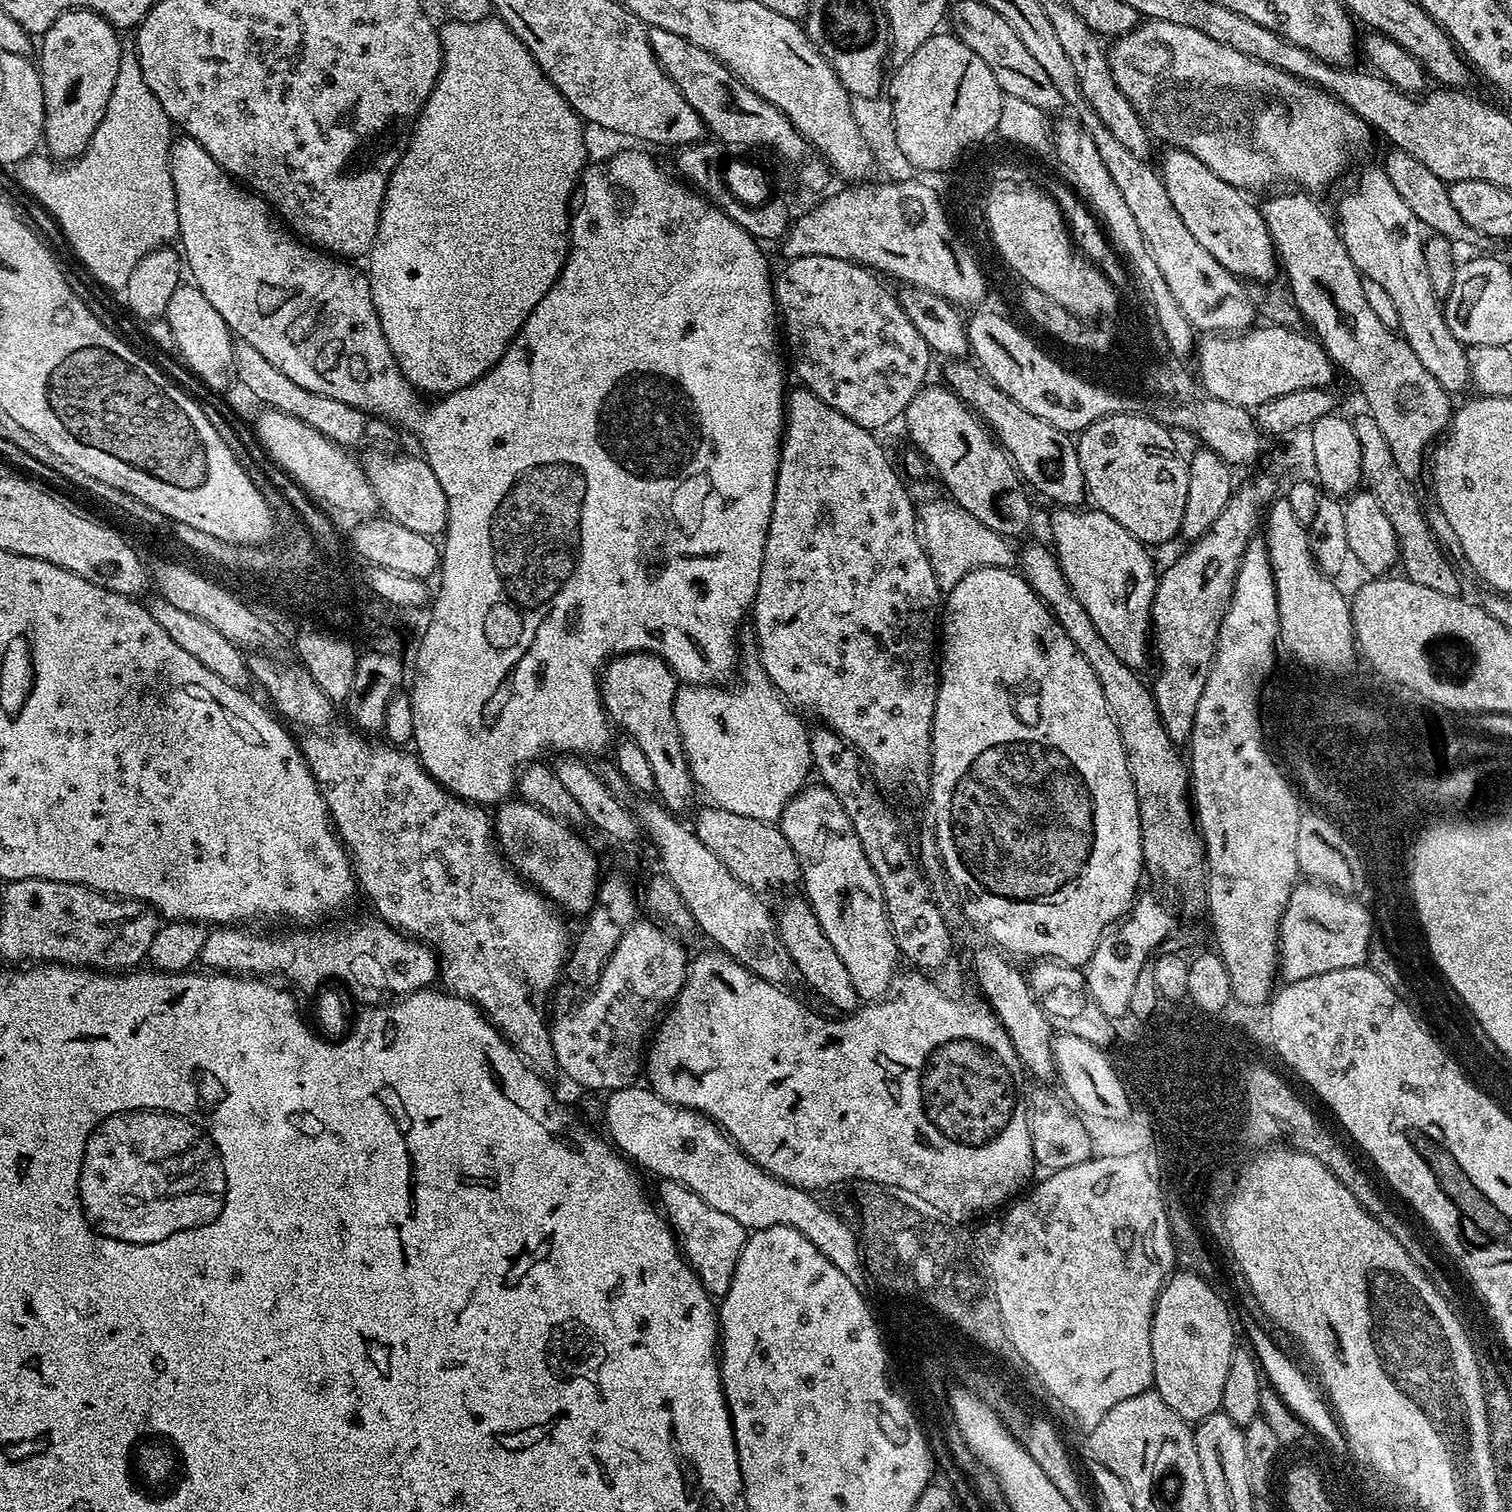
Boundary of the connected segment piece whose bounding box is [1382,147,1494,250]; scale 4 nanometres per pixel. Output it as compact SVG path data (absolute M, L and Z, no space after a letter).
M1393 147L1391 151L1392 153L1382 161L1383 170L1390 178L1390 182L1394 182L1394 190L1402 194L1402 202L1406 202L1406 206L1414 210L1414 214L1424 223L1429 233L1444 235L1456 246L1473 244L1476 250L1491 249L1488 247L1494 244L1493 237L1481 234L1474 226L1470 226L1462 219L1458 210L1454 210L1454 202L1450 202L1448 185L1438 178L1438 174L1430 174L1430 170L1426 170L1426 166L1418 162L1418 158L1406 154L1406 150Z

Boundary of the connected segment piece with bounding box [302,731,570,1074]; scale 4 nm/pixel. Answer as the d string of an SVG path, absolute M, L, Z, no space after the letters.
M355 731L352 732L348 732L344 736L344 756L340 756L339 742L324 736L328 734L305 735L308 737L302 740L302 751L305 760L310 766L312 776L320 787L322 798L328 803L328 815L332 818L332 826L336 829L336 835L340 837L340 843L347 848L348 855L352 858L352 867L356 873L359 887L362 889L362 892L365 892L372 899L372 904L376 907L375 915L383 920L384 923L389 924L391 928L395 928L397 932L405 933L427 944L442 961L443 987L451 992L453 996L464 996L471 1000L537 1072L548 1074L548 1071L553 1071L554 1057L552 1054L550 1028L546 1020L544 1024L544 995L555 986L556 979L559 976L561 978L562 969L569 958L570 937L568 938L568 928L564 925L563 918L565 919L565 917L554 911L553 905L547 896L543 896L535 888L525 883L506 863L503 855L498 851L497 845L494 843L493 821L490 819L489 813L488 816L484 813L487 811L483 807L452 795L444 785L438 783L421 766L419 759L411 751L405 750L400 746L393 746L387 742L381 742L375 748L368 741L371 739L365 738Z

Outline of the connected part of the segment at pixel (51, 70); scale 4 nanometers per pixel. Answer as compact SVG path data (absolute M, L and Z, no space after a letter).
M74 8L62 13L54 23L50 25L42 34L41 42L38 44L38 52L40 48L40 76L38 75L38 91L44 96L44 106L42 109L42 124L46 131L43 133L42 140L48 148L57 156L55 159L60 162L71 162L78 156L82 156L88 148L88 143L92 140L94 130L98 130L98 126L102 122L102 118L108 109L110 102L110 94L114 94L114 82L118 82L118 66L120 65L120 53L122 51L122 43L120 44L121 33L113 28L111 22L106 18L102 18L97 12L89 12L86 8Z

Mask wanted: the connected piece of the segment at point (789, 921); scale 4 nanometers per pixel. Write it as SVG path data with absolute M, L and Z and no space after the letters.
M798 896L798 898L788 901L781 912L777 913L776 921L780 940L786 946L793 962L795 962L799 977L803 977L805 982L822 999L840 1010L840 1013L855 1013L859 1009L860 999L854 990L850 974L847 973L846 966L842 964L834 946L830 945L829 939L826 938L825 932L821 929L817 916L807 899Z

